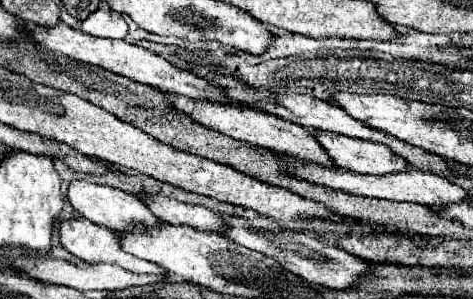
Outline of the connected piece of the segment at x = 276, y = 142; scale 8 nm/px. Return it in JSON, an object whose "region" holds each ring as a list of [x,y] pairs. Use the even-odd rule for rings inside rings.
{"region":[[[162,92],[162,94],[166,100],[170,100],[172,108],[190,116],[198,124],[204,124],[206,128],[218,130],[226,136],[254,144],[258,148],[268,148],[272,152],[288,152],[288,156],[294,156],[294,154],[304,156],[304,160],[316,160],[316,164],[332,164],[332,160],[328,160],[328,156],[324,156],[324,150],[320,148],[320,144],[316,144],[316,138],[304,126],[286,122],[278,116],[260,112],[260,110],[244,106],[244,104],[220,104],[220,102],[208,102],[208,100],[192,100],[188,96],[180,96],[174,92]]]}

